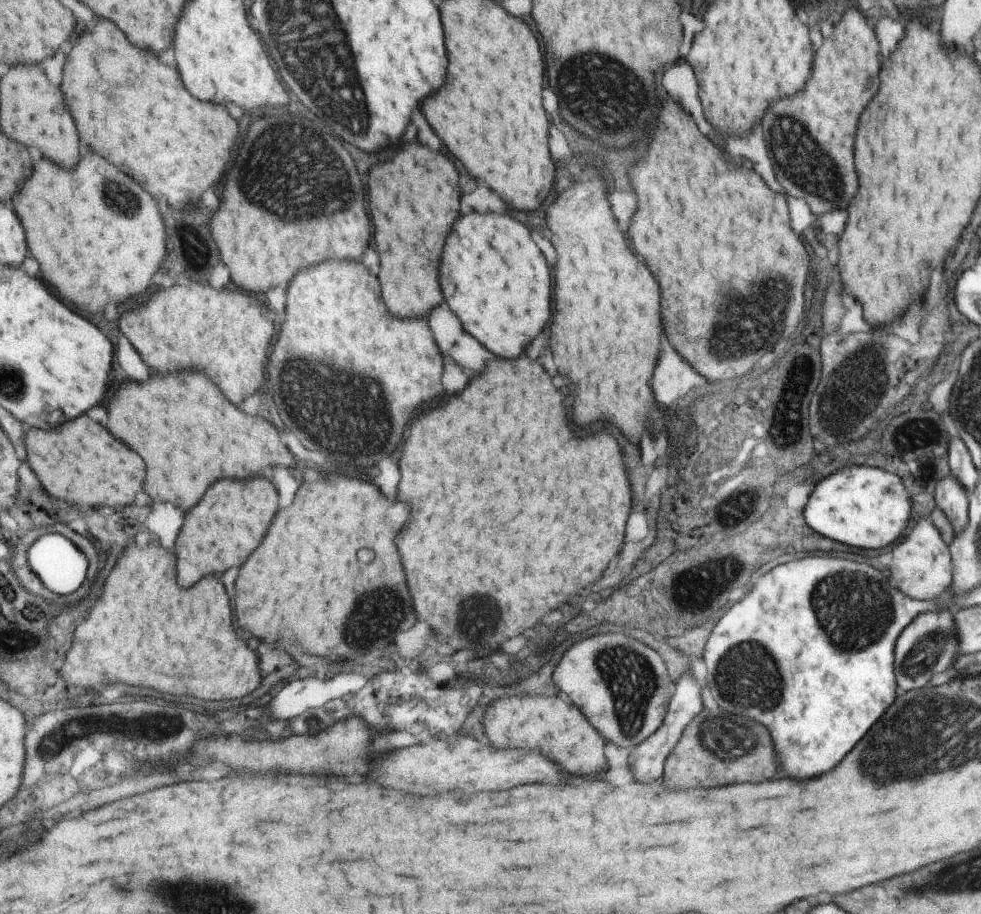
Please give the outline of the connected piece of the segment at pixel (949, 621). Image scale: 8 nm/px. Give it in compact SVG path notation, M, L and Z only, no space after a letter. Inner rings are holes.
M939 609L918 615L900 633L896 640L894 676L902 692L926 687L934 674L946 672L956 660L957 636L953 614L949 609Z

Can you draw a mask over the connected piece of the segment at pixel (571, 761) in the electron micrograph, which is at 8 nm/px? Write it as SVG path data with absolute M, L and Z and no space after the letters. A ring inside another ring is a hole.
M523 692L519 697L494 701L483 719L485 738L496 748L538 751L568 774L592 776L607 772L603 735L583 715L560 699L544 699Z

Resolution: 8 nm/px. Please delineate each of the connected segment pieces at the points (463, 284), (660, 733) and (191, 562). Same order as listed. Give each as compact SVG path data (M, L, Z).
M468 214L460 220L460 228L452 232L452 240L448 240L448 256L444 256L444 292L448 292L448 306L460 318L464 330L496 356L518 358L546 328L550 320L550 282L548 262L532 242L528 228L510 216Z
M690 670L683 674L679 682L674 685L671 710L667 712L667 718L654 735L634 747L628 755L628 766L636 782L654 782L663 776L663 768L666 757L671 754L671 750L676 746L682 736L683 730L688 723L702 710L702 700L698 682L690 676Z
M222 480L208 492L208 500L196 512L188 514L184 532L178 540L180 584L182 588L196 586L204 574L224 574L238 566L242 568L260 548L276 514L280 510L280 494L270 480Z

